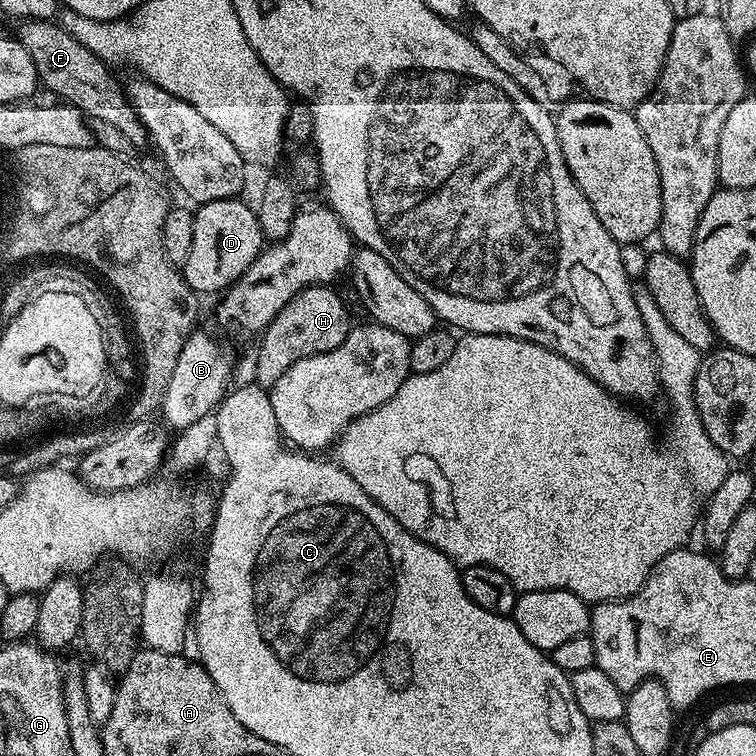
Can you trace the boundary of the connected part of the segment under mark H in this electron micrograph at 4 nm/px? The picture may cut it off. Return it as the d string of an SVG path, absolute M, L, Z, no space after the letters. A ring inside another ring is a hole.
M315 284L306 290L302 290L278 314L268 323L262 335L259 337L260 349L256 352L256 376L255 383L261 388L271 389L278 378L294 362L298 362L307 356L322 354L334 350L334 346L342 346L342 342L348 337L350 323L348 324L348 308L344 300L335 292L335 287L327 284Z

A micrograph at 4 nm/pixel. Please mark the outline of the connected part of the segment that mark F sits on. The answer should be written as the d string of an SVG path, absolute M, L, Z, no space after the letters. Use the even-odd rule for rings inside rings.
M55 19L50 20L26 20L19 25L18 39L21 46L34 58L34 70L39 83L47 91L54 93L57 98L66 104L72 104L85 117L93 121L101 120L108 128L120 132L124 140L129 140L136 148L148 148L150 141L146 126L138 118L138 114L132 109L132 104L122 86L112 77L113 69L98 59L74 34L64 29L63 23Z

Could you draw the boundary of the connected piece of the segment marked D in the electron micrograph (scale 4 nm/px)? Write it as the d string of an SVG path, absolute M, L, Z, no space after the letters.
M233 198L230 200L211 200L208 204L199 205L194 212L194 242L190 242L190 254L182 265L184 281L189 284L192 291L197 294L203 292L223 293L232 287L236 280L250 265L254 258L258 258L266 241L255 211L243 204L243 199Z

